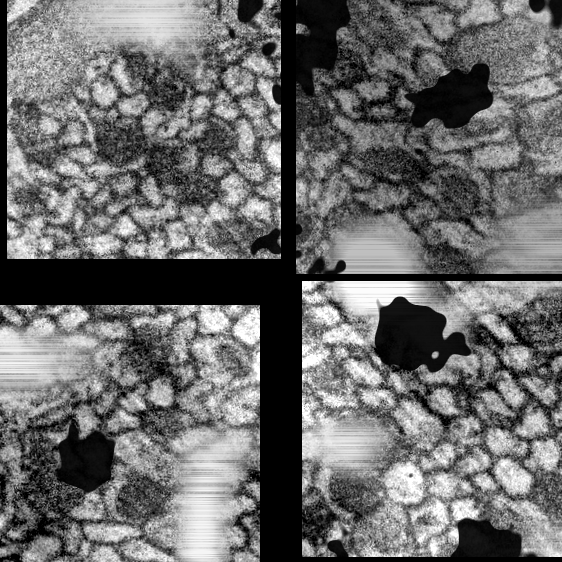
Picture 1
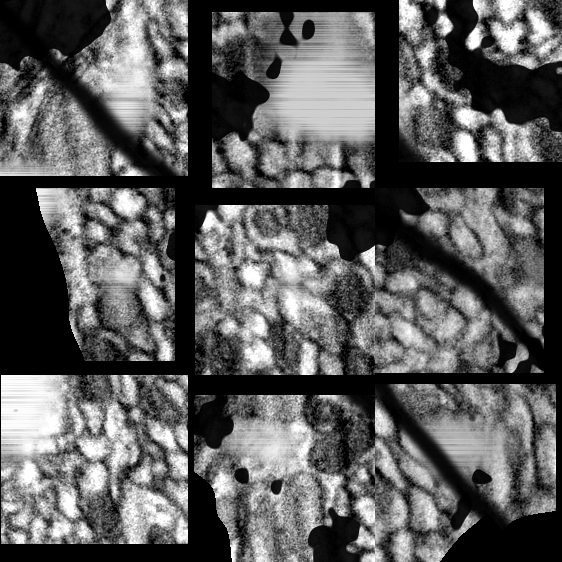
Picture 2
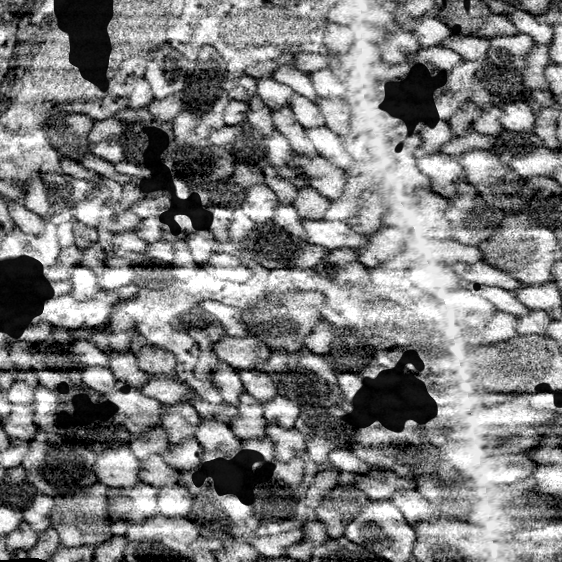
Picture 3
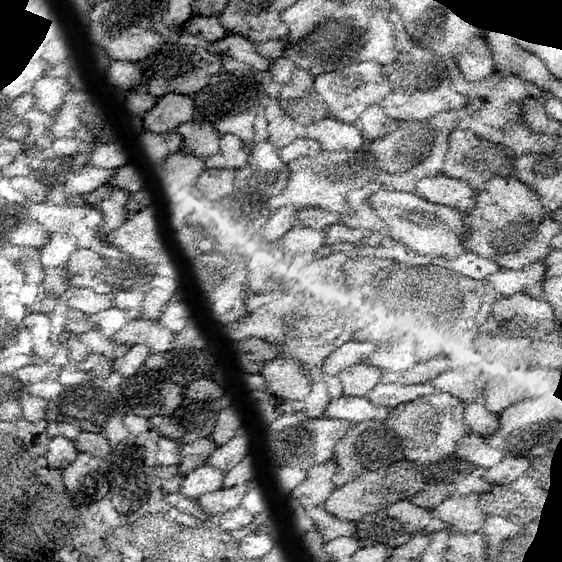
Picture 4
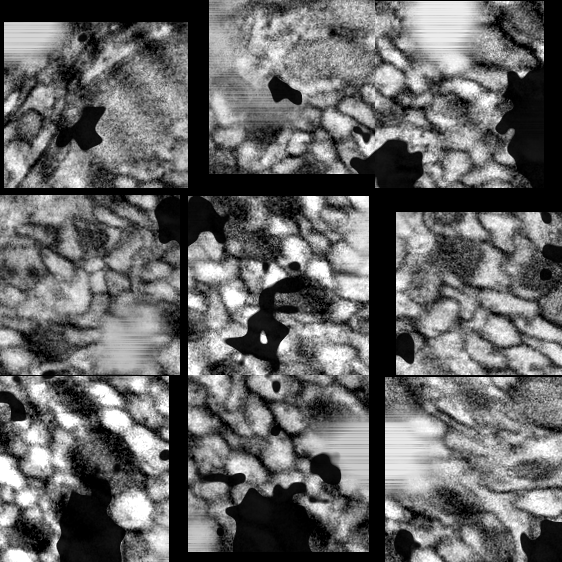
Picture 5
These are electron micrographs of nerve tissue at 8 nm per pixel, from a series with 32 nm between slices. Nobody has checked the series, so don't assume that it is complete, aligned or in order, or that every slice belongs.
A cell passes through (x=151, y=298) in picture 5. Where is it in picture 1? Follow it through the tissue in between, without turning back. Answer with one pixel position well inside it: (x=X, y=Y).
(x=107, y=244)

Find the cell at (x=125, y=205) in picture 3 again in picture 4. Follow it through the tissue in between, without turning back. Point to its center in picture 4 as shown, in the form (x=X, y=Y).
(x=77, y=351)

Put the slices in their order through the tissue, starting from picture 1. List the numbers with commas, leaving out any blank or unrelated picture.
1, 4, 2, 5, 3

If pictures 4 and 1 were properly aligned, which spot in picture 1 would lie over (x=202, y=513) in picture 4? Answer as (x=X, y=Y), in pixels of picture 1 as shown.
(x=246, y=52)

